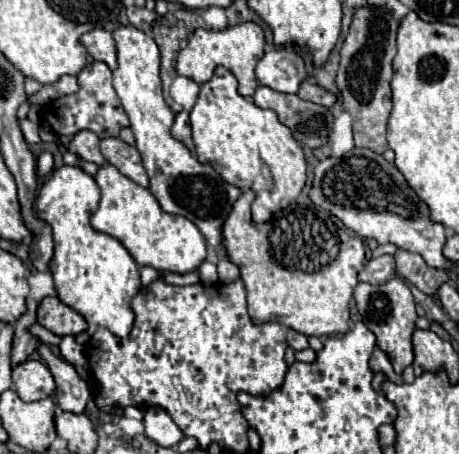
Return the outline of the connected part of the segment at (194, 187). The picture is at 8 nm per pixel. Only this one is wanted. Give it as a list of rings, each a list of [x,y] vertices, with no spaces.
[[[119,26],[113,32],[113,38],[117,42],[117,70],[113,72],[113,88],[123,104],[125,114],[129,116],[131,130],[137,140],[137,150],[143,158],[143,166],[149,174],[151,186],[149,190],[157,198],[159,206],[169,212],[169,214],[179,214],[189,218],[199,232],[207,238],[207,242],[215,248],[217,252],[217,270],[219,270],[219,280],[221,282],[233,282],[239,278],[239,268],[233,264],[227,256],[227,250],[223,246],[223,224],[225,218],[231,214],[233,202],[241,196],[241,190],[229,182],[225,182],[211,164],[201,164],[187,146],[183,146],[179,140],[171,136],[171,126],[173,126],[173,110],[165,104],[163,90],[161,90],[161,78],[159,78],[159,68],[161,68],[161,58],[159,58],[159,48],[141,30],[133,26]]]

